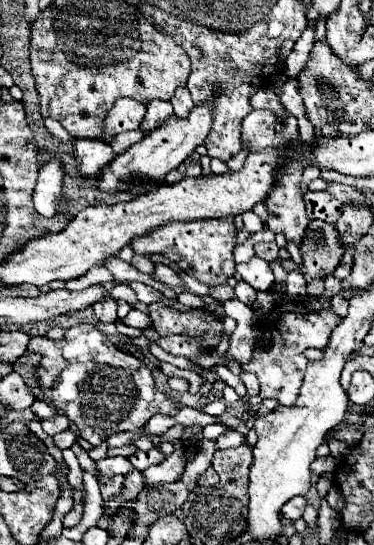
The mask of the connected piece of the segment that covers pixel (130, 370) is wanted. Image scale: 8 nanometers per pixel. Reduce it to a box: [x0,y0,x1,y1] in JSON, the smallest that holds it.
[27,325,180,447]

